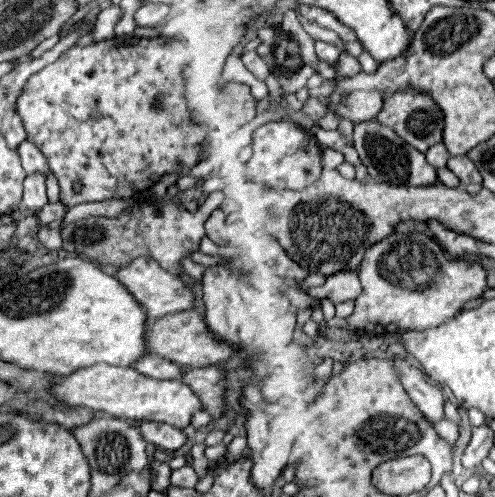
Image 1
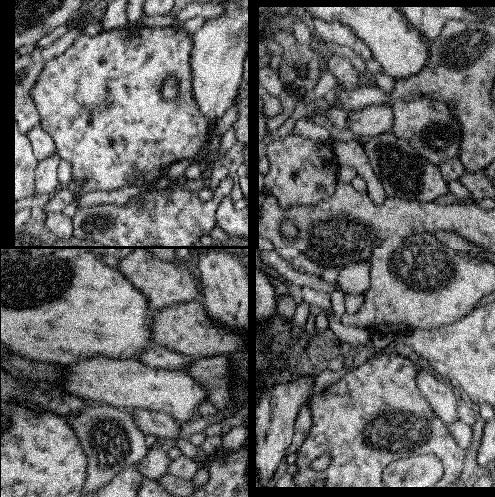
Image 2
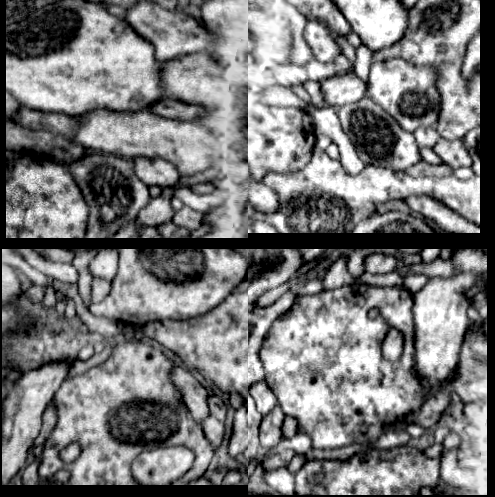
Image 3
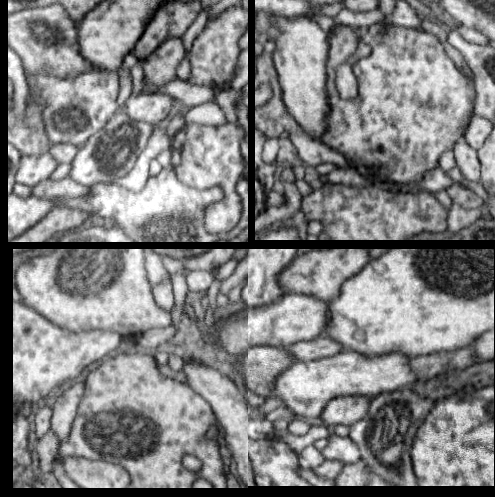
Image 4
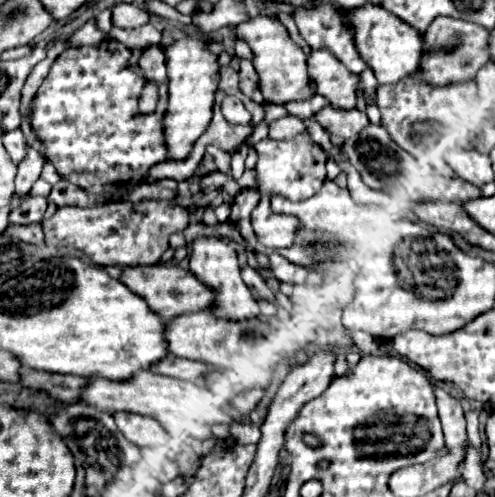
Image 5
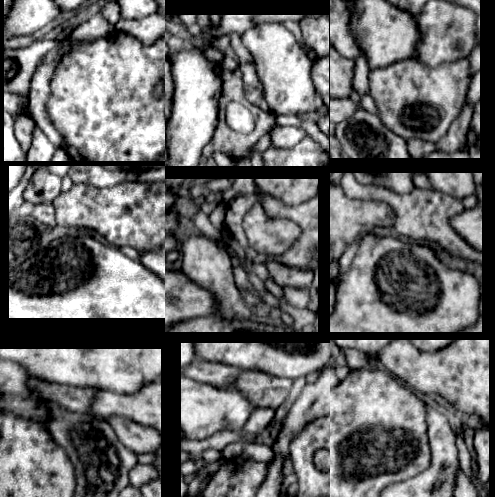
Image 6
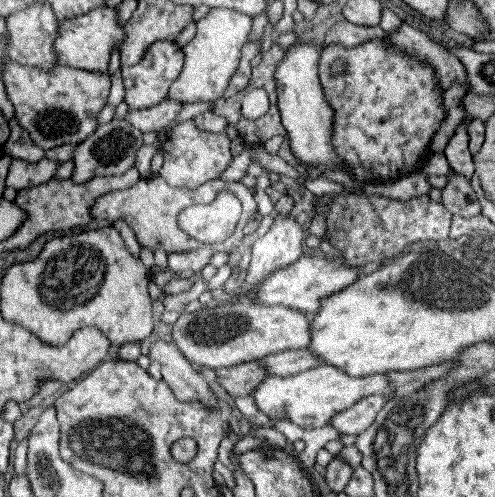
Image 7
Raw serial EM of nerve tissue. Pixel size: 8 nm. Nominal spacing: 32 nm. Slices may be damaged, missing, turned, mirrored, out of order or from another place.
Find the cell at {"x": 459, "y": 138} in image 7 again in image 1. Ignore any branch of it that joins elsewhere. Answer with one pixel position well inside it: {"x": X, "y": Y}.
{"x": 35, "y": 198}

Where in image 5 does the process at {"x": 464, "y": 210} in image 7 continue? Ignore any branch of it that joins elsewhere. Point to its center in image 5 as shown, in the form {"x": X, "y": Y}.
{"x": 32, "y": 211}

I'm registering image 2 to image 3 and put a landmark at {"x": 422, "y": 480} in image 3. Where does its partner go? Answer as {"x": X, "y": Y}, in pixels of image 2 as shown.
{"x": 199, "y": 223}

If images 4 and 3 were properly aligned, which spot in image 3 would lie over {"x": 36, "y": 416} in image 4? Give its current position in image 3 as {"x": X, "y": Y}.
{"x": 227, "y": 405}

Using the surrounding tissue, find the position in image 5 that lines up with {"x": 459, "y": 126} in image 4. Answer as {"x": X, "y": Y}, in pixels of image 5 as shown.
{"x": 35, "y": 142}

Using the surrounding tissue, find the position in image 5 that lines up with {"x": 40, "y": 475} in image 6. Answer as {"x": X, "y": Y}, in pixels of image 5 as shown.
{"x": 38, "y": 465}

